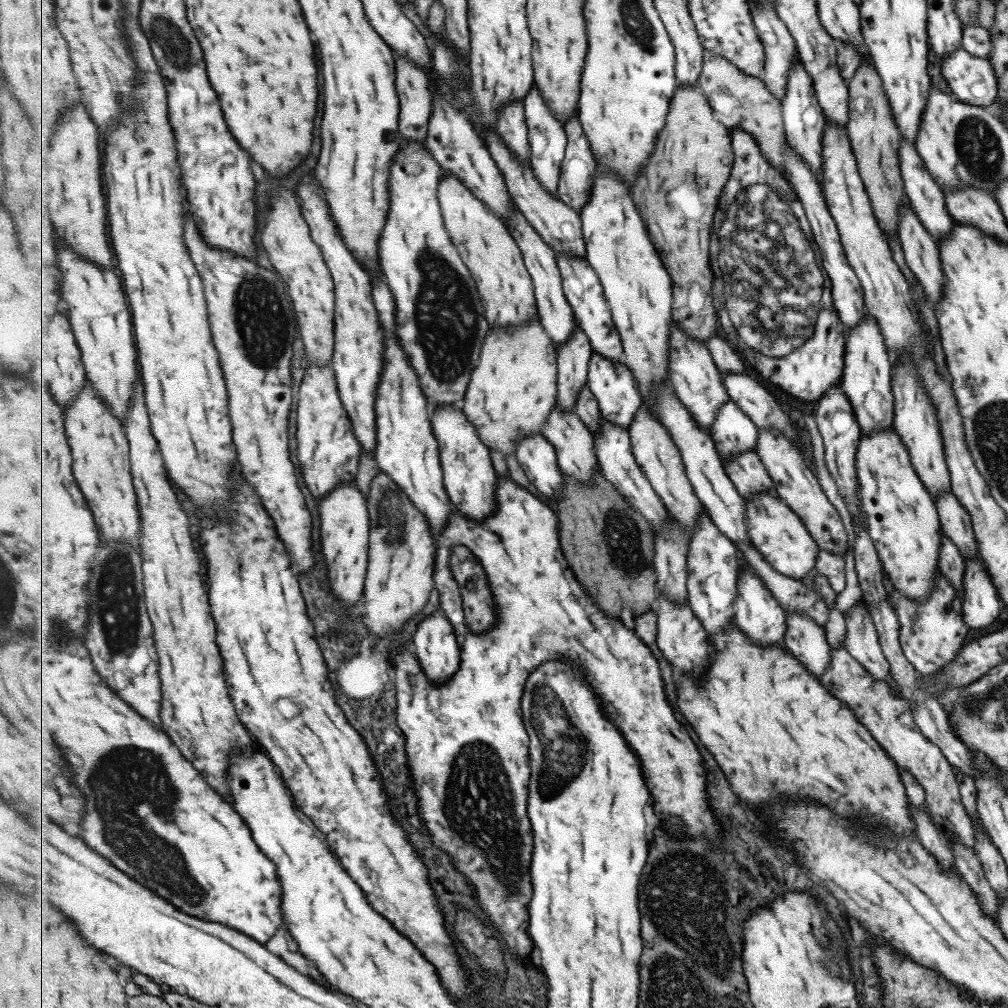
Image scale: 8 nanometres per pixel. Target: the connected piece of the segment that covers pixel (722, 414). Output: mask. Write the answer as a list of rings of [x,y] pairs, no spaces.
[[[729,399],[723,403],[718,414],[711,433],[723,462],[725,459],[733,459],[739,453],[757,450],[759,435],[762,433],[735,401]]]

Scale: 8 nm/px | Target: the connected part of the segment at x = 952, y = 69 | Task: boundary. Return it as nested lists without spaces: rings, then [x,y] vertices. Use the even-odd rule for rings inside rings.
[[[961,47],[947,53],[939,61],[940,72],[961,103],[987,108],[997,97],[993,67],[987,59],[969,55]]]

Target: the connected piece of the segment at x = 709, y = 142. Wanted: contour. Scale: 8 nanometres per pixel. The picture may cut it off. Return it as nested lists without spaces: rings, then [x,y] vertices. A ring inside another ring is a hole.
[[[683,83],[675,93],[674,102],[671,103],[667,126],[663,127],[663,132],[657,140],[659,140],[659,148],[655,148],[655,156],[651,156],[646,168],[639,171],[639,179],[631,188],[632,196],[667,271],[673,277],[674,321],[677,321],[678,325],[682,326],[682,329],[685,329],[690,336],[697,337],[703,343],[708,344],[711,336],[717,334],[717,331],[721,333],[718,309],[714,308],[715,274],[711,265],[710,244],[713,238],[714,216],[734,170],[735,153],[732,132],[715,116],[714,108],[699,84]]]

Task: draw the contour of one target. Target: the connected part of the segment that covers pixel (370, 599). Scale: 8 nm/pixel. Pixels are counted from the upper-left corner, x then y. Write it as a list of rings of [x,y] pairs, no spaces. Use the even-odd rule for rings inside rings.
[[[381,473],[373,479],[371,494],[368,500],[370,509],[370,560],[368,563],[368,577],[366,578],[366,592],[363,598],[365,608],[365,622],[377,634],[393,634],[399,630],[407,620],[411,620],[417,612],[421,612],[433,592],[435,586],[436,556],[438,540],[433,536],[431,523],[427,515],[415,507],[409,495],[399,488],[399,484],[391,476]]]

